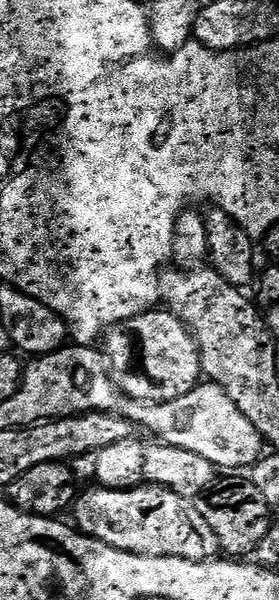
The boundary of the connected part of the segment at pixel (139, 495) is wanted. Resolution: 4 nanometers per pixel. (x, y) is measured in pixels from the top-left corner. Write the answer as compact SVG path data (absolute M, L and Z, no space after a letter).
M141 485L134 489L106 489L89 486L76 496L74 526L82 535L102 541L119 551L146 557L182 557L206 563L221 554L214 529L198 513L195 502L170 493L165 487Z

